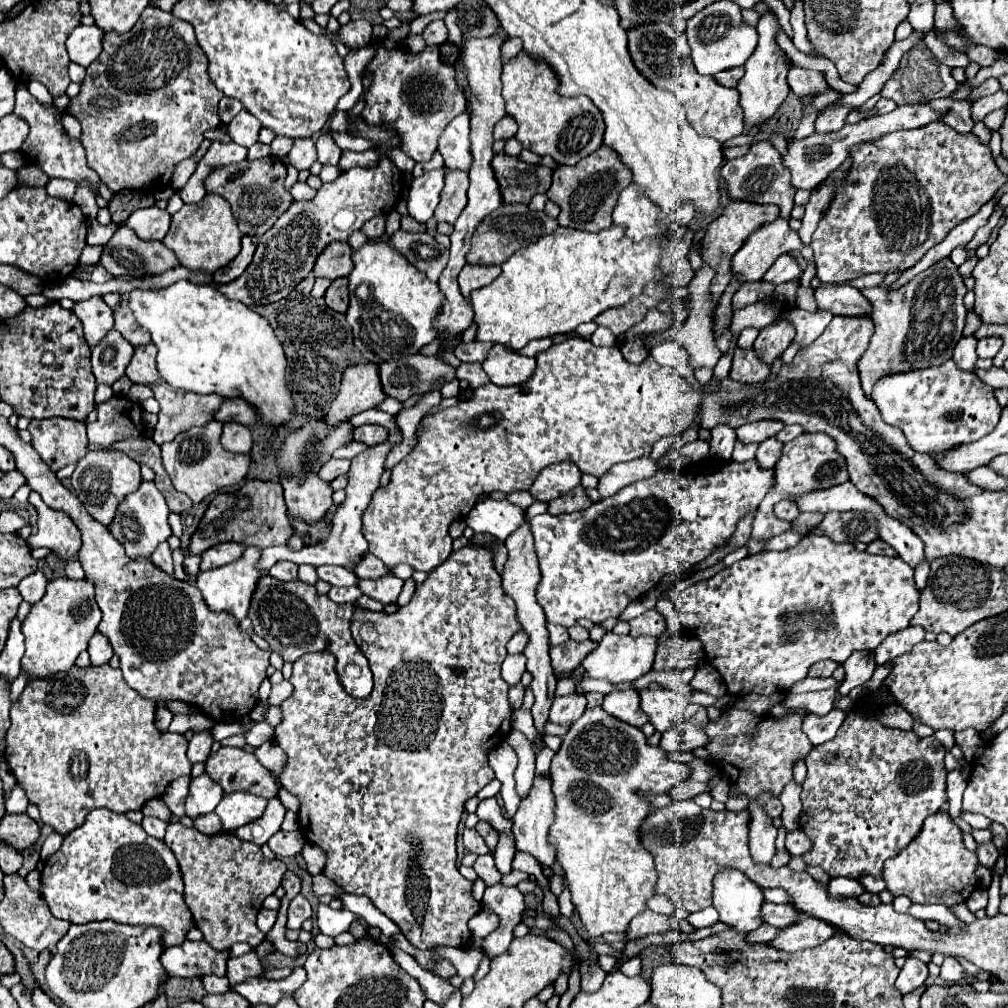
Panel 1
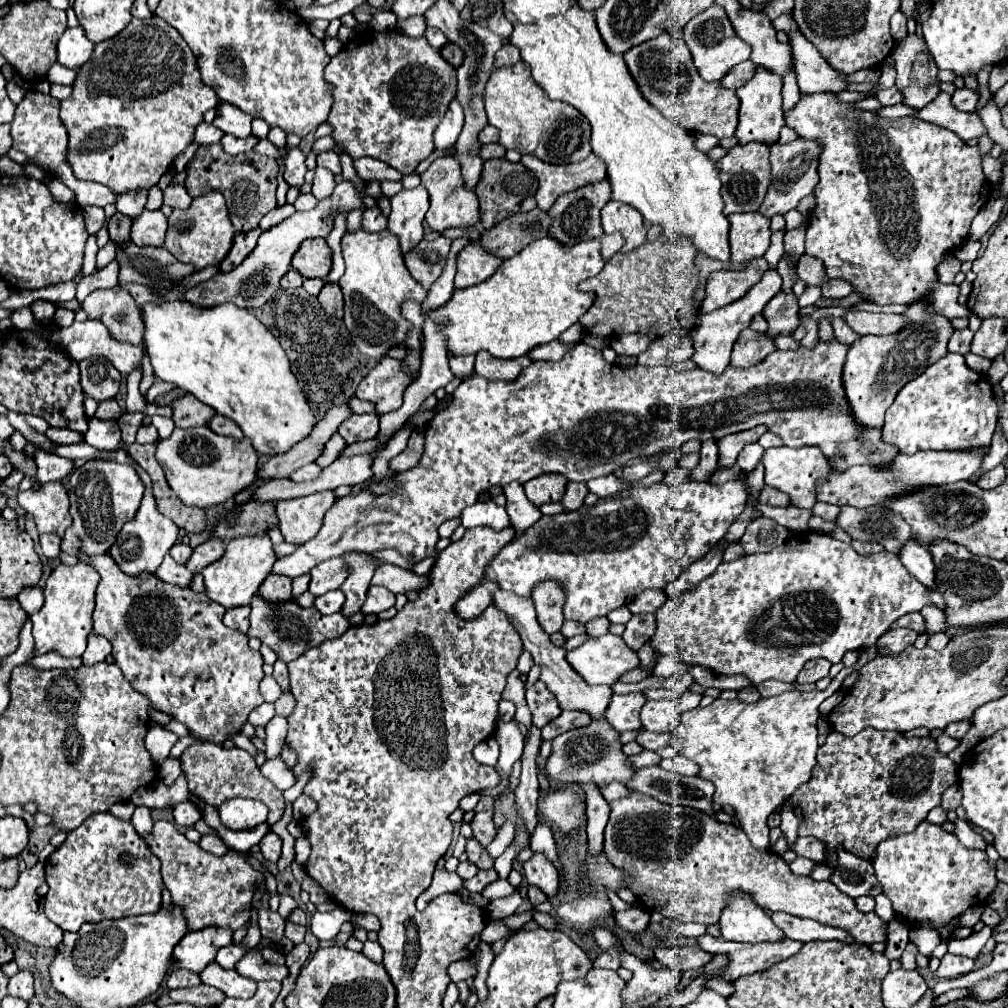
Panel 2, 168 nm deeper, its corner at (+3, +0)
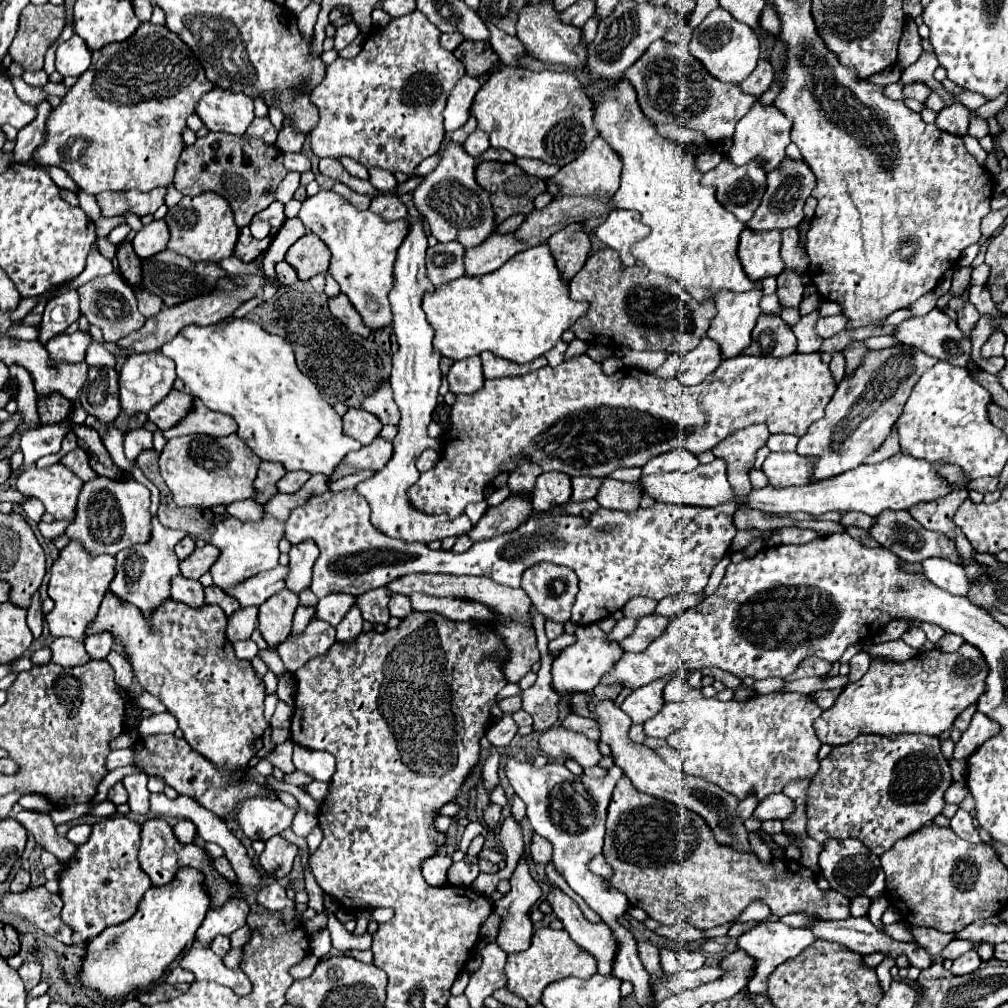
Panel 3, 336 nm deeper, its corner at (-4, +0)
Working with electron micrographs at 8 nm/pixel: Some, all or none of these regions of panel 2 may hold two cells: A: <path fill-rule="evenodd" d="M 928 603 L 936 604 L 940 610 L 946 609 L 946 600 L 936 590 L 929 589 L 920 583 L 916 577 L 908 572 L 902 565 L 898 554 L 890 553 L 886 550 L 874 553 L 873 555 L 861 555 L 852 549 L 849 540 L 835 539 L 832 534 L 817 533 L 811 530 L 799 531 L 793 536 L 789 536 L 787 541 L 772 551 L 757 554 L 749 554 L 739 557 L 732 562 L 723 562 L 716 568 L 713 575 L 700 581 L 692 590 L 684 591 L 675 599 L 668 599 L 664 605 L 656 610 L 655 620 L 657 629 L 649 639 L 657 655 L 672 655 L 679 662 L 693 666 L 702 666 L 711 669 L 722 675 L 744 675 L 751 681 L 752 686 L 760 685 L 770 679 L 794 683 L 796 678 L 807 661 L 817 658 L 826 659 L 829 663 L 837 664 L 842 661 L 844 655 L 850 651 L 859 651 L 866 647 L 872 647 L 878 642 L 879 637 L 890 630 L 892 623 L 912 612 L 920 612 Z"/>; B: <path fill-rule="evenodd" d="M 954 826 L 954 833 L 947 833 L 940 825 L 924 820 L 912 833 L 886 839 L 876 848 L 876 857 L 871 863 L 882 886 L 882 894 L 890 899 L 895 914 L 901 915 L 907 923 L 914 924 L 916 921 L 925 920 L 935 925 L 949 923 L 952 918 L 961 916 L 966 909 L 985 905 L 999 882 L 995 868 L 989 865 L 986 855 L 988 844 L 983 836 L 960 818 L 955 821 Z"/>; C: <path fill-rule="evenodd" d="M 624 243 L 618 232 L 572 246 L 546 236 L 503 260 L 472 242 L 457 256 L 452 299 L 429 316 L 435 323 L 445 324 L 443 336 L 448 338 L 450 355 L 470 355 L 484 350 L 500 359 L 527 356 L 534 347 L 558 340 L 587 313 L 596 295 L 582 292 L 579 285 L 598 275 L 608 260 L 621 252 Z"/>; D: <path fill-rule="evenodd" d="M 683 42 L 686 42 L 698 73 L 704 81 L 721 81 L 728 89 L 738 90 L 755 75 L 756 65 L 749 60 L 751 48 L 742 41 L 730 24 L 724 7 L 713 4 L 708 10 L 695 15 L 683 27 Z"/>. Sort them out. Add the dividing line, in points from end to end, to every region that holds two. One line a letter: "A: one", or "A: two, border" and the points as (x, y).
A: one
B: two, border (954, 833), (965, 846), (985, 851)
C: two, border (502, 259), (497, 269), (482, 282), (465, 288), (455, 289)
D: two, border (748, 60), (746, 59), (736, 64), (721, 80)

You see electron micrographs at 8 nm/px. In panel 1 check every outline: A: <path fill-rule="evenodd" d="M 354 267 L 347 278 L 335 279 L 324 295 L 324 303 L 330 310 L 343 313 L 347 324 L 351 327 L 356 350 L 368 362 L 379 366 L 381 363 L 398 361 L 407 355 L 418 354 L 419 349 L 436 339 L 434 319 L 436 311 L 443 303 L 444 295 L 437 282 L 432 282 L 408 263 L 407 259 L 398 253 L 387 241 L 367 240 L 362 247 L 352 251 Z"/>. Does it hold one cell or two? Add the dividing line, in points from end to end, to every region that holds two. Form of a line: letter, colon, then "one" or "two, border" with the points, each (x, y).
A: two, border (347, 278), (349, 302), (346, 311), (343, 313)

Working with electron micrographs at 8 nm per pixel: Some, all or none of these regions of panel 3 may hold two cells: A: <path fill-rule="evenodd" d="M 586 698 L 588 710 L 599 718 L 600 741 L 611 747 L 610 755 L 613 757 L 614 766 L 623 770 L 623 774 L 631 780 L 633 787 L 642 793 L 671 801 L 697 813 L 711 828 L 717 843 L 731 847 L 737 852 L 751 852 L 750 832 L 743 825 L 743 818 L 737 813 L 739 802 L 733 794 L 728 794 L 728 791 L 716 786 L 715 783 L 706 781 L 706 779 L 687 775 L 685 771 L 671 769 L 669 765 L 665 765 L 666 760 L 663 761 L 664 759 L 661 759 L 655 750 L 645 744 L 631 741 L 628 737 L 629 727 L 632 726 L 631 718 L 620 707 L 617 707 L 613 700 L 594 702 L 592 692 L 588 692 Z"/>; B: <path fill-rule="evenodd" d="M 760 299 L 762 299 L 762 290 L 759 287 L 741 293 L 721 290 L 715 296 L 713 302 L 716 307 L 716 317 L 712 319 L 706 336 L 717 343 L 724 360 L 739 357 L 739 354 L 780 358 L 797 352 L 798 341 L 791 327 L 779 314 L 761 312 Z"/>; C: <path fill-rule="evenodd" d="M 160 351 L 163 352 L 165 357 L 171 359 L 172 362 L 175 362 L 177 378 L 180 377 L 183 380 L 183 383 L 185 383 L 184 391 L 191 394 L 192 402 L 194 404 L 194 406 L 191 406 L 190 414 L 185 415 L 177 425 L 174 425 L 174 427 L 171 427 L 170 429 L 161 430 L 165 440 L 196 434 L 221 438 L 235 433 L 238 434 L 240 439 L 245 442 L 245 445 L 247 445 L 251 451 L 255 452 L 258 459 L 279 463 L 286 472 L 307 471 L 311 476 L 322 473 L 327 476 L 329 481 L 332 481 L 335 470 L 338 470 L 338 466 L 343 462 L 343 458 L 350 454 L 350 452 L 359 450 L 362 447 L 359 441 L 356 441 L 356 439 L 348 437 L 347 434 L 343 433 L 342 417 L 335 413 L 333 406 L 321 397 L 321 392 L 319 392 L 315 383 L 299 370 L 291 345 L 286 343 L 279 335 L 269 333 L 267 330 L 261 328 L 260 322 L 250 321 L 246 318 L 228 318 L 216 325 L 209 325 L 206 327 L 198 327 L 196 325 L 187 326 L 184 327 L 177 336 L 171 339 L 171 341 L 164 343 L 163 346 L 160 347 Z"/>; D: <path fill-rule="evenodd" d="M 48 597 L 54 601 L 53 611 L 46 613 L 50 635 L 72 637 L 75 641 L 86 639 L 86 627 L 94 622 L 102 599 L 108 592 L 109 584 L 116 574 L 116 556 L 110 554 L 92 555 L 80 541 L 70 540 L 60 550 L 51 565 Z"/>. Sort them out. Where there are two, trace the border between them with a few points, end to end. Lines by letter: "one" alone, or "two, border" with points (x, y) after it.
A: one
B: two, border (762, 312), (755, 321), (750, 335), (751, 340), (744, 349), (744, 353)
C: two, border (192, 396), (197, 397), (212, 410), (228, 414), (235, 422), (237, 433)
D: one

